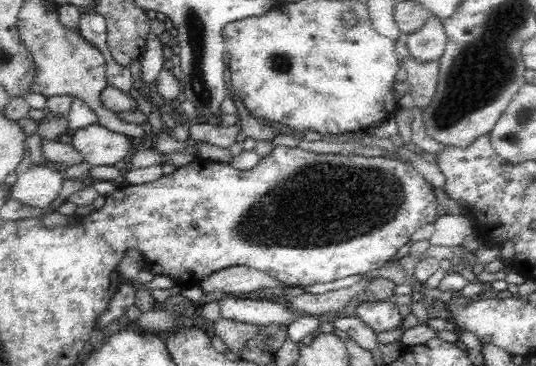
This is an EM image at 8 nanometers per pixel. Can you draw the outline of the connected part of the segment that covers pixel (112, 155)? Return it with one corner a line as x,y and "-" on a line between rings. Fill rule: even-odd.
99,123
75,130
66,140
91,166
113,165
123,160
136,143
127,135
111,132

